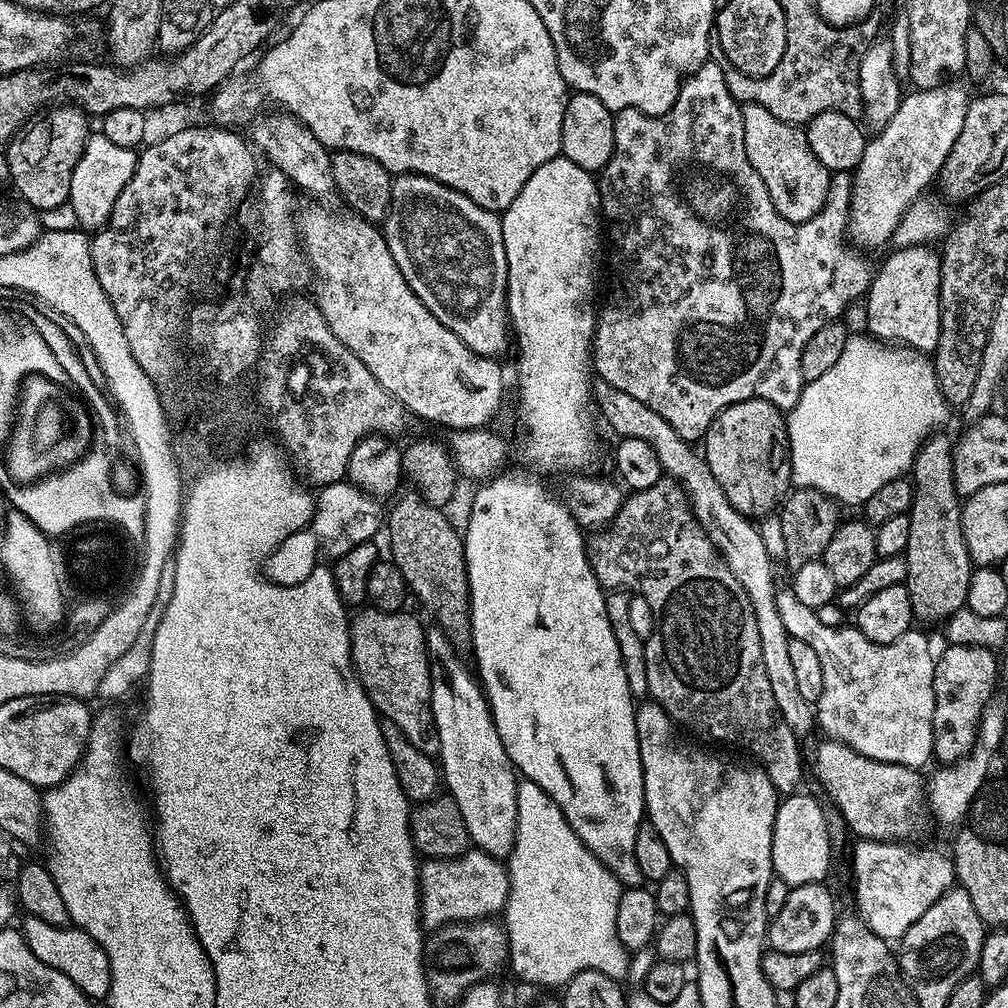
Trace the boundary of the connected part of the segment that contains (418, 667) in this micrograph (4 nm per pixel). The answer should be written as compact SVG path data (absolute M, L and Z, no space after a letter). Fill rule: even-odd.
M368 606L360 611L364 610L357 616L355 613L350 620L352 666L356 669L356 677L383 719L394 722L422 754L439 757L440 739L432 713L425 625L420 625L419 618L411 616L408 610L379 612Z

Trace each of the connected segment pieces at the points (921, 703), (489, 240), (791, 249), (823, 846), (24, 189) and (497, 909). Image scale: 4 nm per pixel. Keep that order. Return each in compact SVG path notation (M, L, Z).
M790 590L777 591L776 601L778 602L778 614L782 617L782 626L786 626L789 637L793 640L801 640L806 642L817 653L818 658L822 662L822 698L814 706L814 720L824 731L825 737L833 740L841 740L846 746L850 746L854 750L858 750L858 754L862 754L866 758L874 758L878 762L890 762L898 766L906 766L917 770L923 769L923 764L933 759L932 751L932 719L934 718L934 651L928 645L928 640L922 633L917 630L909 630L906 634L902 634L902 638L898 638L889 644L879 644L878 642L870 642L870 638L863 636L855 626L841 626L831 628L822 622L818 622L818 614L815 608L810 606L802 606L802 602L798 602L798 598Z
M405 172L393 179L392 193L390 194L390 210L388 211L388 216L382 221L382 231L386 246L390 246L390 254L398 266L398 270L402 270L402 278L406 278L410 290L414 290L414 294L418 294L418 298L430 310L430 314L434 314L434 318L438 318L438 322L442 322L442 326L446 326L454 334L458 334L458 338L462 338L462 342L466 346L470 346L470 350L493 358L499 357L498 354L503 350L506 338L508 339L506 333L508 267L506 266L506 250L502 242L502 226L500 221L501 217L497 213L470 202L470 198L466 198L466 194L462 194L458 190L454 190L450 186L446 186L429 176L420 176L416 172Z
M708 59L681 84L678 98L666 114L651 116L637 108L623 108L613 115L614 150L610 162L606 162L598 176L602 216L607 223L608 220L612 223L609 228L607 225L606 236L612 239L612 272L616 281L604 308L602 304L598 312L592 350L595 375L603 383L614 386L614 390L622 390L622 394L630 394L630 398L650 406L654 414L662 414L662 418L674 426L676 433L689 442L703 441L709 426L724 408L746 399L764 399L776 408L791 410L806 383L802 378L802 350L806 342L810 342L810 337L822 330L822 326L839 321L843 317L840 315L859 296L861 299L867 293L874 275L873 265L868 265L867 258L848 248L848 211L852 202L853 177L847 172L831 173L826 202L814 218L801 224L782 218L782 214L774 210L774 202L770 202L770 194L762 178L758 178L758 170L754 170L754 166L750 166L750 158L746 158L744 119L740 109L741 105L726 86L726 78L722 78L722 70Z
M788 794L776 805L774 834L772 835L772 870L775 879L786 882L789 888L818 884L827 881L832 868L832 832L828 829L828 816L824 808L812 796Z
M56 106L45 111L31 127L21 131L7 145L10 184L20 191L17 192L19 199L40 212L68 202L70 178L74 178L74 166L78 166L78 158L82 158L84 143L90 135L88 123L89 117L79 109Z
M469 850L454 860L428 858L420 865L420 916L425 929L439 930L455 924L496 918L508 905L508 870L503 859Z

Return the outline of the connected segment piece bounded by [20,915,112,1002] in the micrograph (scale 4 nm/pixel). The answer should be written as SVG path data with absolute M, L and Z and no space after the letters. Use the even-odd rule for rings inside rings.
M25 915L23 919L20 931L27 945L30 946L31 953L40 962L45 962L60 973L66 974L94 1002L99 1002L102 998L107 999L111 995L112 971L109 958L106 957L104 948L99 946L94 938L75 926L66 928L51 926L48 922L29 915Z

